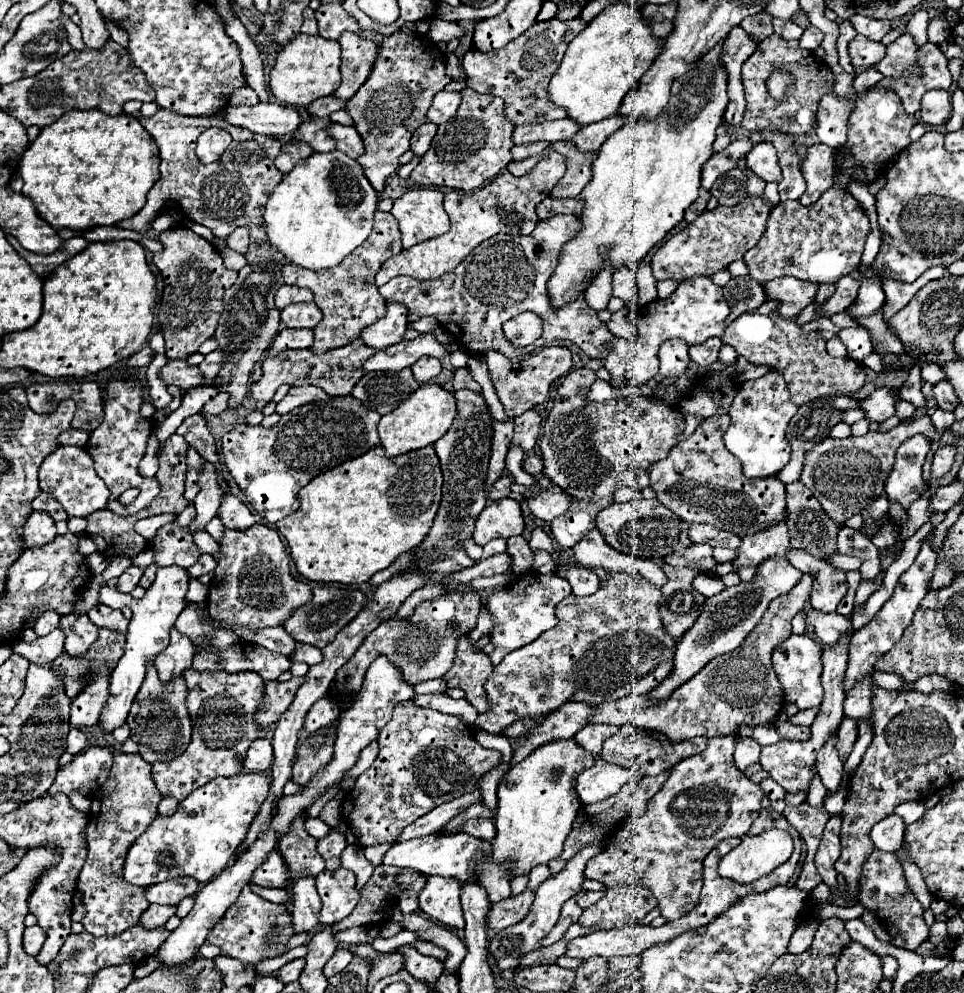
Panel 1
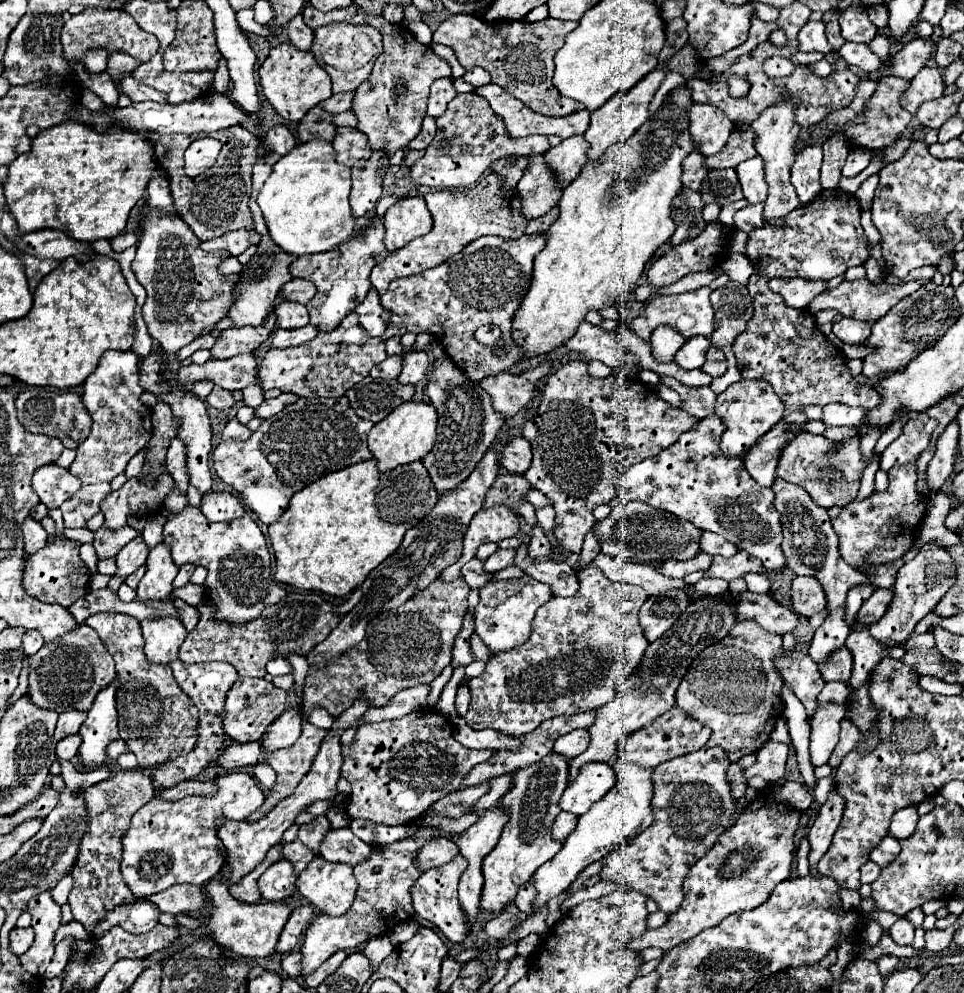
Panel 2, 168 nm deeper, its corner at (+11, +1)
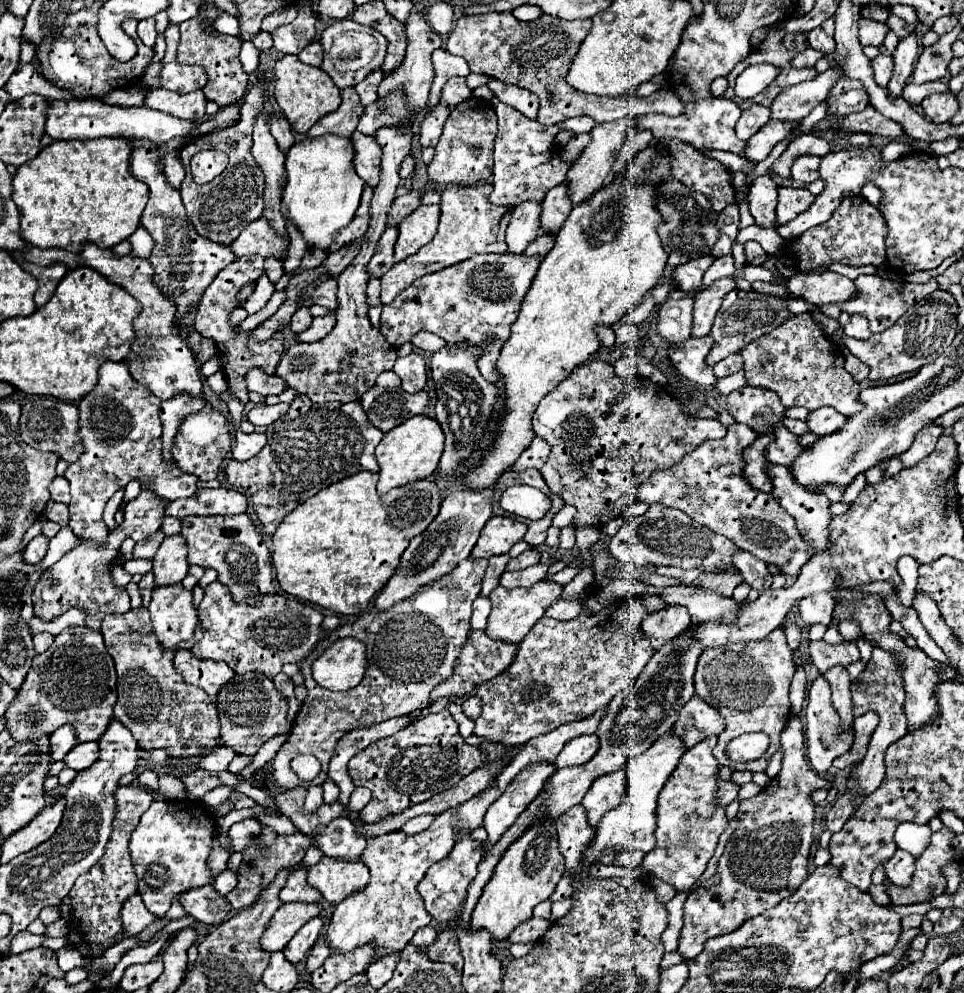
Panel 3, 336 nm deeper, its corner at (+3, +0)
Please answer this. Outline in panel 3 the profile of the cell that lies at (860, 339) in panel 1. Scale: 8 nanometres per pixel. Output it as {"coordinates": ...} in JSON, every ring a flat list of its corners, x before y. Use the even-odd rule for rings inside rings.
{"coordinates":[[851,316,849,324,843,328,847,336,857,338,857,340,869,340,873,336,873,332,869,330,869,324,865,320,865,316]]}

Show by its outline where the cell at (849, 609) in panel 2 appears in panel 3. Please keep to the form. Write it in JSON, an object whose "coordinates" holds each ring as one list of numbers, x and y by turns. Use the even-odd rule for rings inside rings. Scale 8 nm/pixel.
{"coordinates":[[841,620,837,626,845,640,857,640,861,636,861,628,855,624,855,620]]}

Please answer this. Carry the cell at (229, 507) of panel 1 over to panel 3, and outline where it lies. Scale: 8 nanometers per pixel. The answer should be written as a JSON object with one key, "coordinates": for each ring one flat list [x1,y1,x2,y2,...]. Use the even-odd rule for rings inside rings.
{"coordinates":[[217,488,217,490,197,490,195,496,175,500,165,508,165,516,173,518,185,518,191,514,221,514,221,516,235,516,243,514,247,510,247,498,245,494,231,490,231,488]]}

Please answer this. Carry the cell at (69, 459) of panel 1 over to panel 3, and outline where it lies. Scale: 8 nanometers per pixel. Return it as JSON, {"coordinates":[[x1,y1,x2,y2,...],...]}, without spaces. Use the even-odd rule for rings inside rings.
{"coordinates":[[55,476,55,480,51,482,51,498,55,502,61,502,61,504,69,504,71,500,71,494,69,494,69,482,63,478,63,476]]}

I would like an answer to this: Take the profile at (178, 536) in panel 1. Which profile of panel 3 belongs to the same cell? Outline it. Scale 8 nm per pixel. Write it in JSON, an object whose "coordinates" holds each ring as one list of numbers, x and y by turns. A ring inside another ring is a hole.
{"coordinates":[[247,514,237,516,187,516,181,520,181,534,187,540,187,562,203,568,215,568,217,580,225,584,235,602,245,602,249,598,259,600,263,594,275,594,273,586,273,566,271,552]]}

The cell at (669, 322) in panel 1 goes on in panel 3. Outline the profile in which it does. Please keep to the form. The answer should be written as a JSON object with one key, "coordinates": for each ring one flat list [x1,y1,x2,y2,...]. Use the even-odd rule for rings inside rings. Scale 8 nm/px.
{"coordinates":[[721,278,713,282,709,288,697,292,695,296,695,308,693,308,693,328,691,336,707,336,711,330,711,324,715,320,715,314,721,306,721,300,727,292,735,288,733,278]]}

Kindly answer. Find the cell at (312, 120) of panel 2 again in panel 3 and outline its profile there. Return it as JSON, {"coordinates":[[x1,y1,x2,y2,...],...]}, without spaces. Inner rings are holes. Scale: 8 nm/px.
{"coordinates":[[345,88,341,96,341,104,335,112,329,116,323,116,315,122,315,126,307,132,307,136,323,136,323,134,337,134,349,138,353,130,357,128,357,122,363,114,363,108,359,106,359,96,353,88]]}

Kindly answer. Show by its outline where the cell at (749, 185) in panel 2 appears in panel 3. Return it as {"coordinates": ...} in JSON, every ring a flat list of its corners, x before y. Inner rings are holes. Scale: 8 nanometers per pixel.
{"coordinates":[[769,174,755,178,749,186,749,212,759,226,775,228,775,206,777,206,777,184]]}

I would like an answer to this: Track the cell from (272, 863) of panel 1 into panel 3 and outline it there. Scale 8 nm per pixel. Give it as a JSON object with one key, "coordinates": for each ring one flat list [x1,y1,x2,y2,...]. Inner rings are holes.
{"coordinates":[[305,868,293,870,287,878,287,884,279,892,281,902,317,902,321,894,313,886,309,886,305,878,307,878]]}

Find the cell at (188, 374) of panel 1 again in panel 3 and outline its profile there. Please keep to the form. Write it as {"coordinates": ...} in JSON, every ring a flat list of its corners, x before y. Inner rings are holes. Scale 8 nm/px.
{"coordinates":[[251,368,251,372,247,372,247,376,245,376,245,384,251,392,259,392,263,396,281,394,287,388,279,376,269,376,261,368]]}

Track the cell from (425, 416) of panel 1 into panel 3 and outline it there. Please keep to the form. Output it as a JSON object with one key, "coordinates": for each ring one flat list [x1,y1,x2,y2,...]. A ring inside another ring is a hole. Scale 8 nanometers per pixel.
{"coordinates":[[423,414,411,416,403,424,387,432,379,442,379,446,375,448,375,456,379,462,379,484,377,484,379,496,383,496,387,490,395,486,403,486,417,478,427,478,429,474,433,474,443,454,443,440,445,436,441,432,439,422]]}

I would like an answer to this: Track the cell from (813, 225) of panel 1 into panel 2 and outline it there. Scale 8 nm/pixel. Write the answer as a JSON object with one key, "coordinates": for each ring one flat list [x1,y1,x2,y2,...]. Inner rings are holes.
{"coordinates":[[825,189,807,207,797,207,783,219,767,221,761,229,755,229,747,241,747,257,755,271,769,279,803,277,829,281,869,259,867,239,859,219,861,207,855,195,841,189]]}

